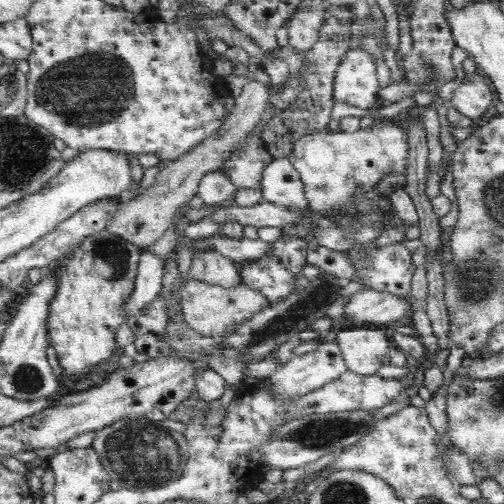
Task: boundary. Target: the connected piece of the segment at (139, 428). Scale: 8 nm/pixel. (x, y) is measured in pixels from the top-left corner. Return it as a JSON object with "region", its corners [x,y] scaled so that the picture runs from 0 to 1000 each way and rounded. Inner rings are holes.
{"region":[[[254,829],[224,837],[188,857],[179,885],[190,891],[206,933],[216,937],[214,944],[236,954],[240,968],[319,968],[333,956],[353,952],[369,915],[369,903],[361,901],[361,891],[369,891],[369,871],[357,859],[325,849],[317,837],[290,829]]]}

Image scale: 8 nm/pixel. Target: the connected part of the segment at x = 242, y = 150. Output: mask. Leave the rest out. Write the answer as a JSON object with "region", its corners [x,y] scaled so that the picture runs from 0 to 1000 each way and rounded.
{"region":[[[494,264],[464,292],[452,317],[425,337],[452,351],[472,375],[518,373],[522,337],[546,315],[528,296],[520,270],[498,270]]]}

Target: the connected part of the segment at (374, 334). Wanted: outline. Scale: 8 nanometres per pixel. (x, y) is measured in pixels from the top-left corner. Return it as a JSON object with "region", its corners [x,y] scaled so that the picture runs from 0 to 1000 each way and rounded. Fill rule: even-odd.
{"region":[[[673,647],[659,661],[657,669],[671,679],[679,694],[685,734],[694,734],[712,746],[742,746],[760,724],[758,710],[772,696],[774,679],[762,655],[748,649],[732,651],[687,651]]]}

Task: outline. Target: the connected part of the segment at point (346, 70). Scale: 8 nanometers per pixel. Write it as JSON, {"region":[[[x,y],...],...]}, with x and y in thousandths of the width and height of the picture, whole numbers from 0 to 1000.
{"region":[[[716,91],[694,97],[663,151],[661,194],[694,210],[734,216],[746,202],[750,149],[742,113]]]}

